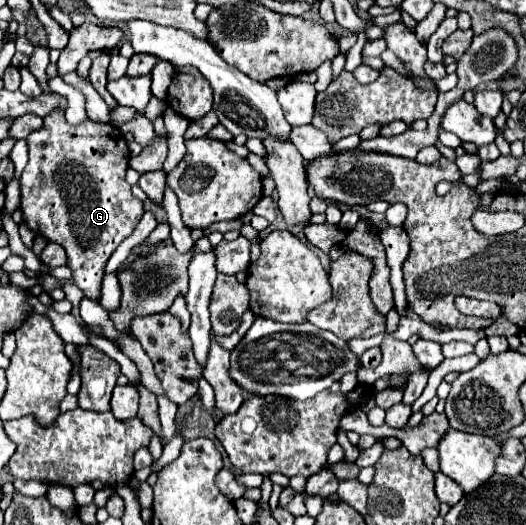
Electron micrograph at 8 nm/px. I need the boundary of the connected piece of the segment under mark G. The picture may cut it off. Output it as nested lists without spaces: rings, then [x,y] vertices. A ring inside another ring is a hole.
[[[52,110],[44,116],[44,124],[40,130],[34,130],[26,138],[28,146],[28,164],[22,172],[22,204],[20,210],[24,214],[24,222],[36,234],[48,238],[50,242],[60,244],[66,250],[66,266],[72,270],[72,280],[84,294],[98,302],[100,282],[104,276],[104,266],[116,246],[132,234],[138,226],[144,208],[142,202],[132,196],[130,184],[124,180],[130,150],[126,140],[120,136],[119,129],[109,123],[85,120],[78,126],[72,126],[64,118],[64,110]]]

